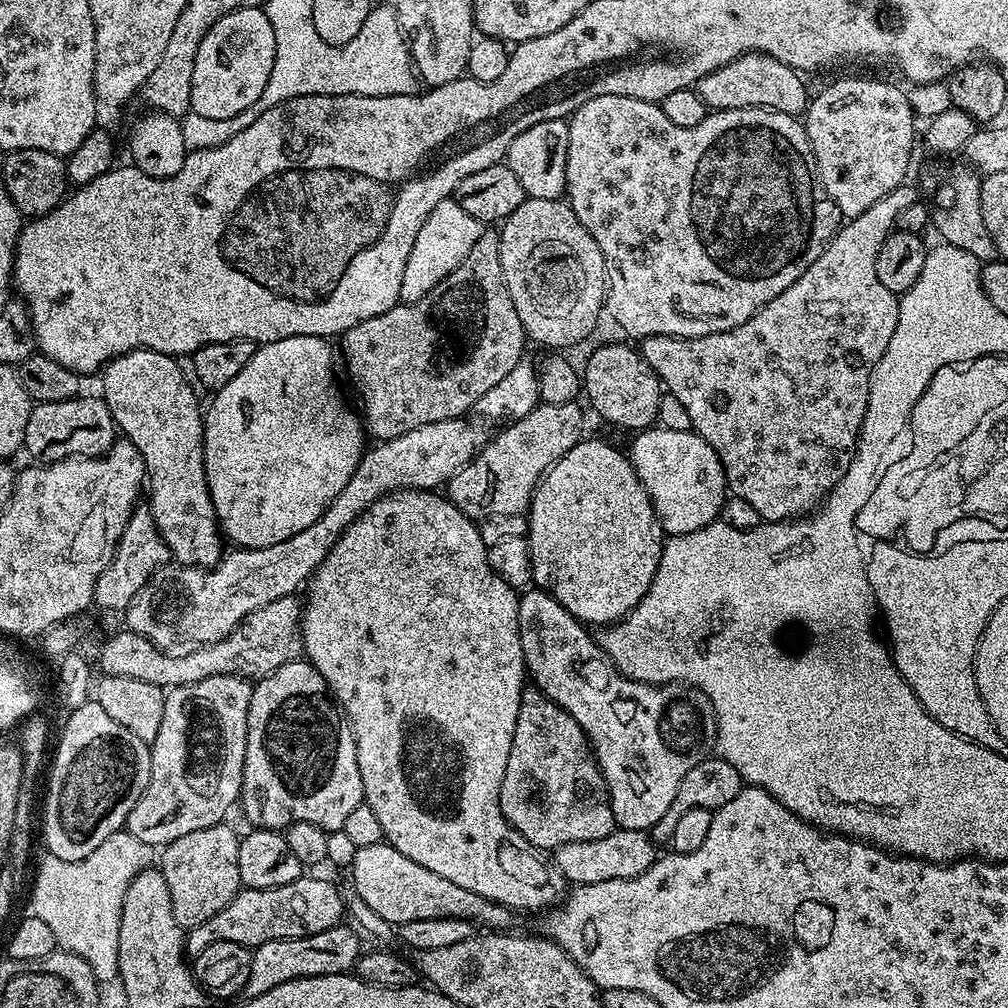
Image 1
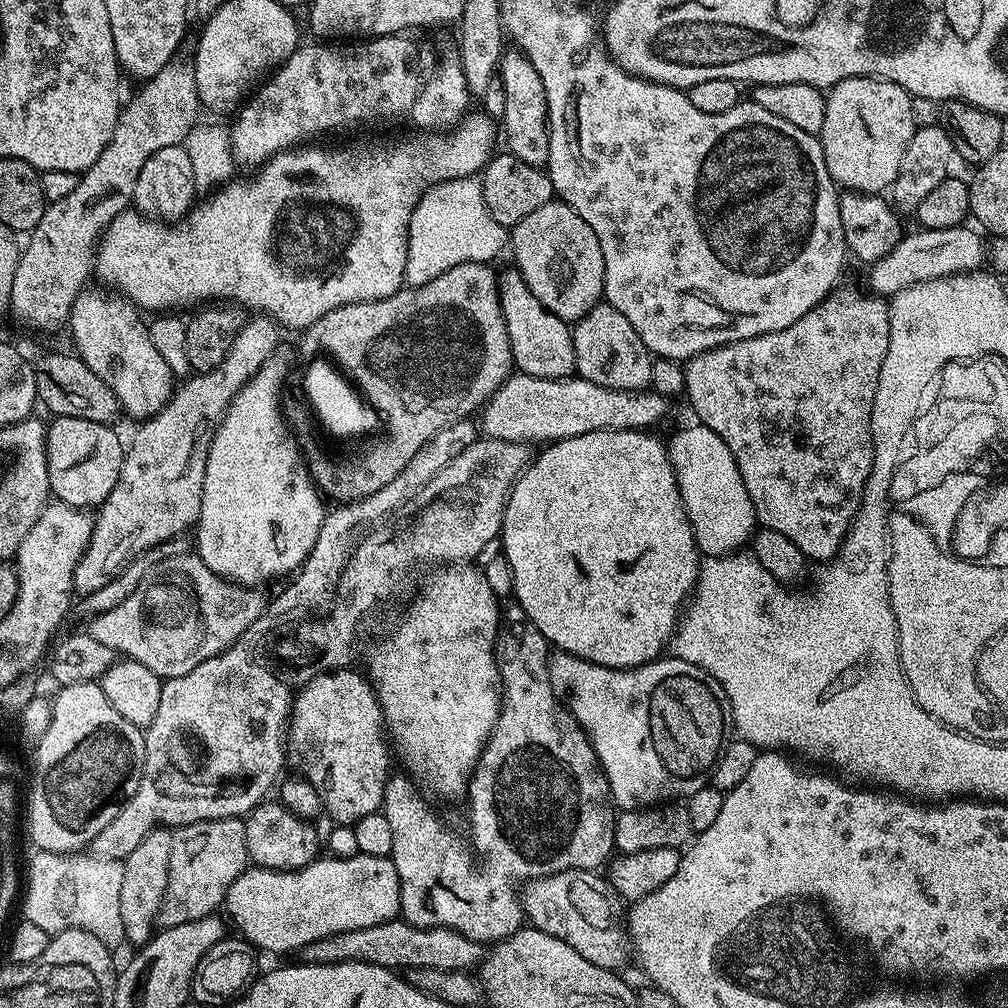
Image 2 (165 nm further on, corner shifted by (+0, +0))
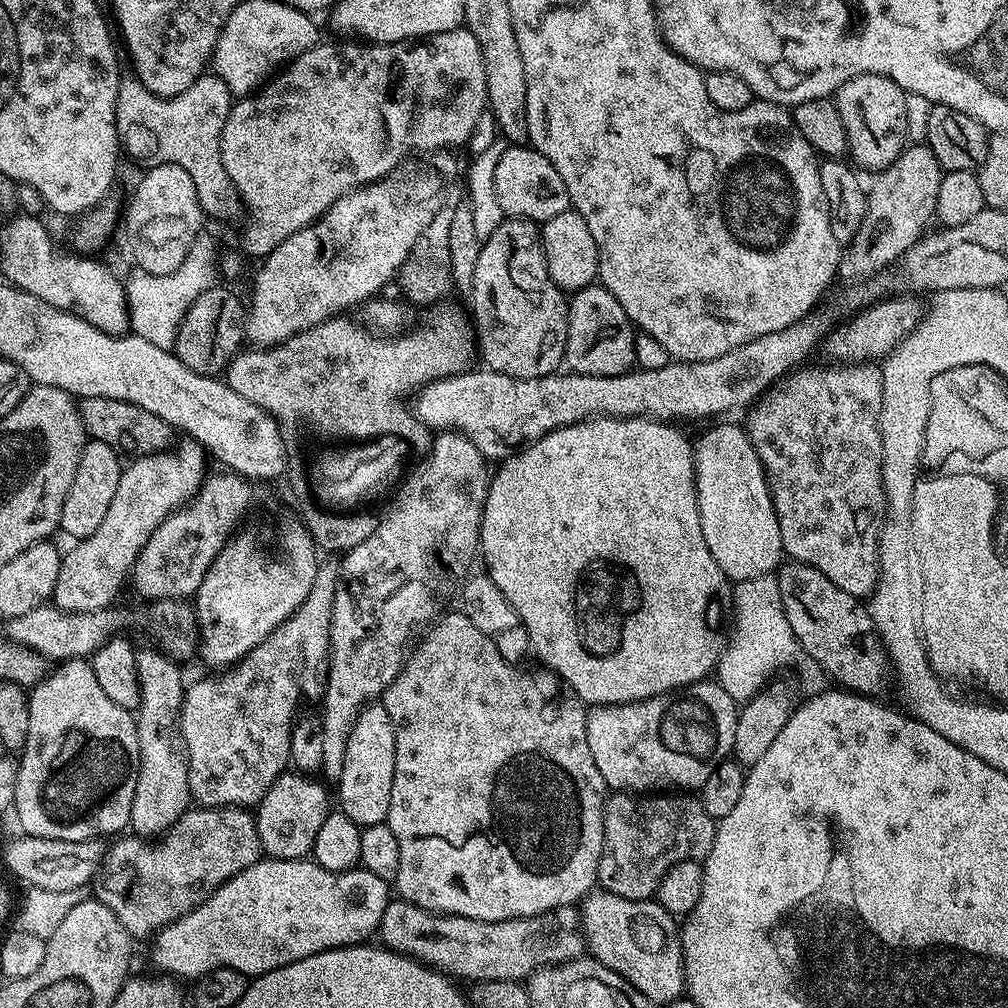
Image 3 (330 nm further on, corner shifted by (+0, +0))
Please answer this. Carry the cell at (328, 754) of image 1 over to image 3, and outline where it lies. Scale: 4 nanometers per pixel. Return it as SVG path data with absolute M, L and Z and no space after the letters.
M368 702L357 714L345 748L345 766L338 783L339 811L345 812L355 824L382 824L390 810L390 786L394 782L396 728L390 722L383 703Z

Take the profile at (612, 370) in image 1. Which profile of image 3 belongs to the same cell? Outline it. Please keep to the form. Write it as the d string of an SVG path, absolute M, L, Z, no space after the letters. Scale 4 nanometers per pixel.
M593 282L587 288L579 288L571 293L568 300L568 333L566 334L566 350L564 359L567 367L574 372L590 374L591 376L621 376L624 372L633 371L637 363L635 358L635 340L638 332L632 319L622 310L622 302L610 294L599 283Z

